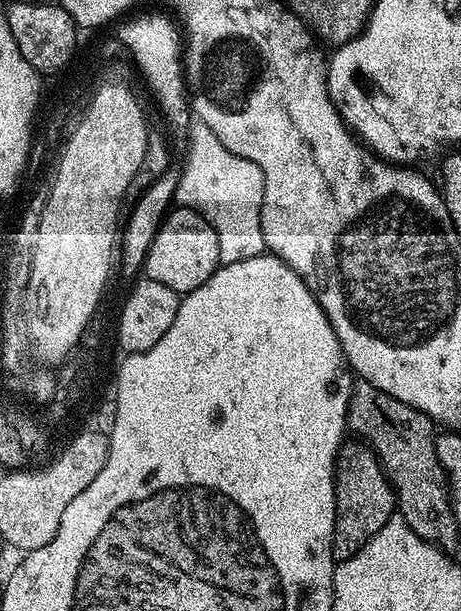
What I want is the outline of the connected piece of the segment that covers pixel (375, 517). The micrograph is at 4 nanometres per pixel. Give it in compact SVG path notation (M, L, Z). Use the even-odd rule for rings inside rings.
M376 456L369 458L344 458L338 457L335 462L335 477L333 490L337 494L337 515L335 516L335 528L333 529L333 561L334 563L347 560L359 552L363 544L371 540L387 524L395 514L395 495L389 479L385 477L385 471L381 468L381 462Z

